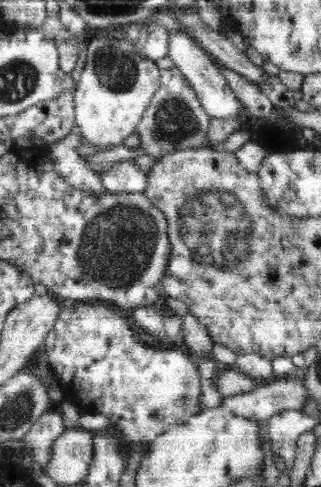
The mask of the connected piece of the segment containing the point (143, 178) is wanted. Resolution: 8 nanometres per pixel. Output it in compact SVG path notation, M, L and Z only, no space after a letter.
M134 159L120 160L111 166L111 169L100 174L106 191L120 194L121 192L141 192L148 184L148 171L136 166Z

